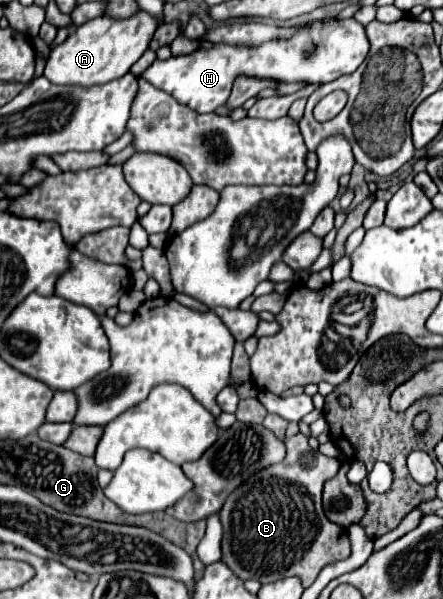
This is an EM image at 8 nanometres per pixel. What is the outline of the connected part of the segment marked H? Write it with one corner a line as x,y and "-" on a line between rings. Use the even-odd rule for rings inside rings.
323,19
313,21
309,25
297,25
299,29
289,39
271,39
257,47
249,45
229,45
229,43
215,43
211,49
197,49
189,55
171,57
167,61
157,59
141,77
149,79
149,83
155,83
155,87
161,87
165,93
173,95
181,105
187,105
189,109
197,113
213,113
231,93
233,81
239,75
245,77
257,77
257,79
271,79
277,83
329,83
343,75
349,75
357,71
357,67
365,61
369,53
369,39
365,33
365,27
357,23
355,19

